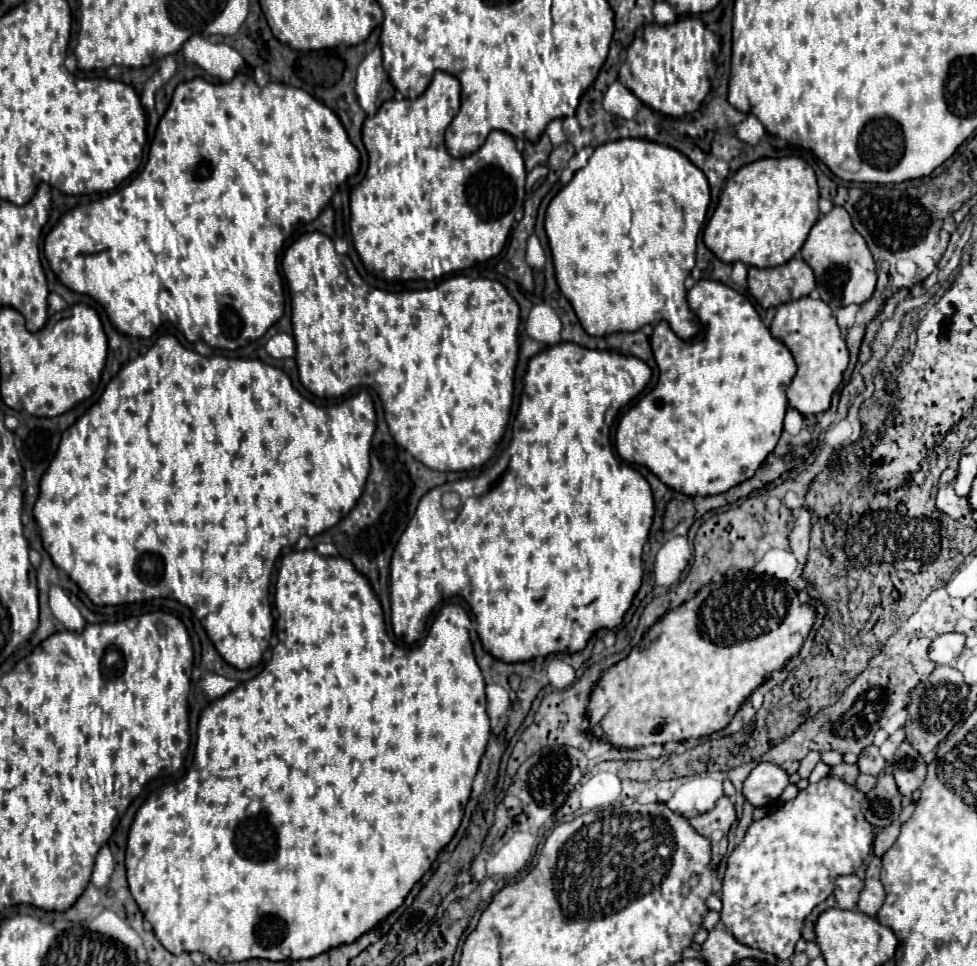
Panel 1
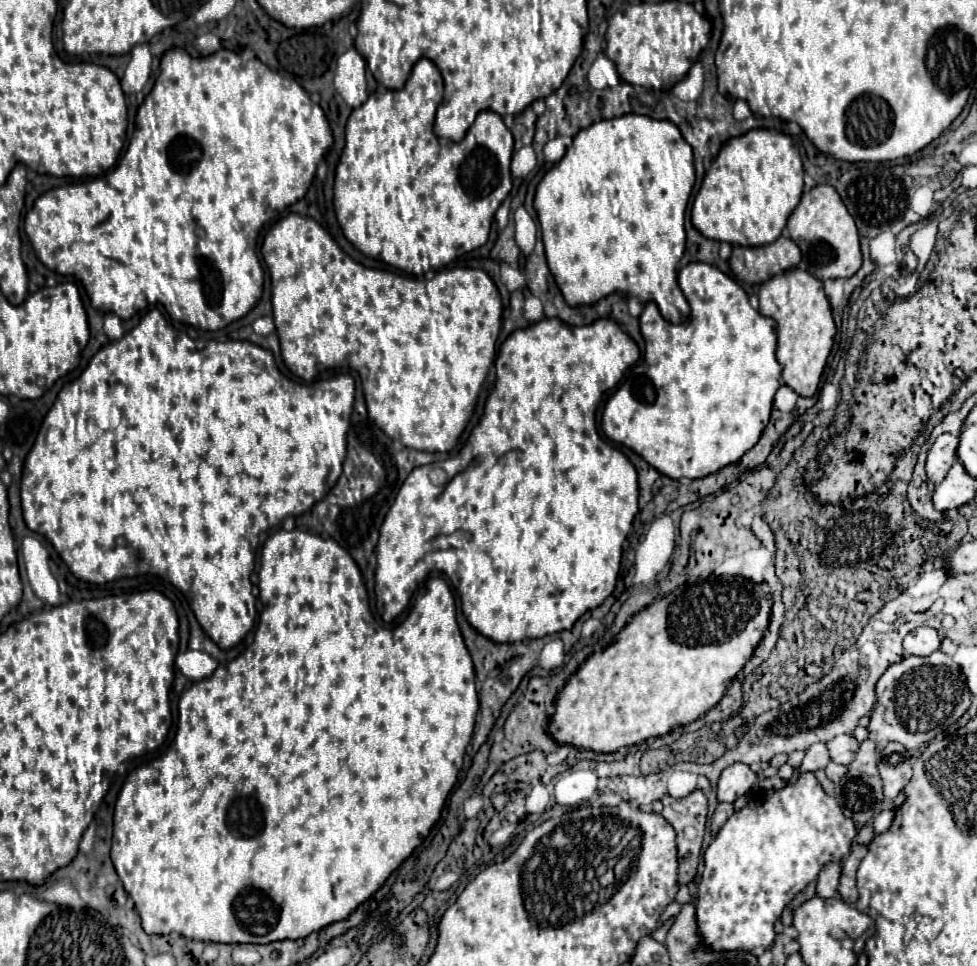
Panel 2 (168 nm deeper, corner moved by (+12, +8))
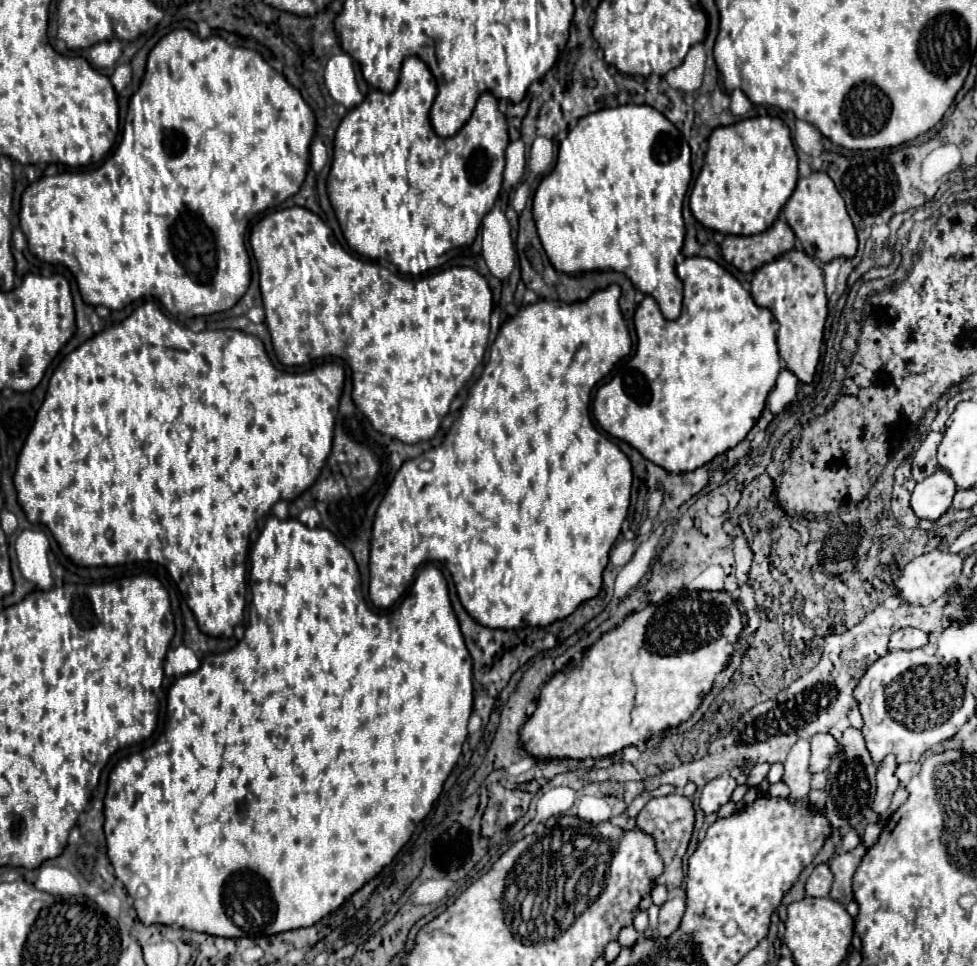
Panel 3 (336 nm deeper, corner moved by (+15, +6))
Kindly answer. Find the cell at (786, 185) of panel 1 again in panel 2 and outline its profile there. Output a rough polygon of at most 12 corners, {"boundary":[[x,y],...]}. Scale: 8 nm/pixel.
{"boundary":[[789,135],[729,139],[691,207],[713,241],[777,241],[803,195]]}

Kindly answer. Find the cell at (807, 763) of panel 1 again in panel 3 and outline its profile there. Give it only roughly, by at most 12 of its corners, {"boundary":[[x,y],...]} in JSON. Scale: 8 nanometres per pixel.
{"boundary":[[770,765],[752,767],[746,779],[748,787],[758,787]]}

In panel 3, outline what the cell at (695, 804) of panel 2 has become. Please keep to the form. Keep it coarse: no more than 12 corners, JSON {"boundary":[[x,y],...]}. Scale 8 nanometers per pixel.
{"boundary":[[678,793],[650,799],[636,829],[654,839],[664,871],[654,885],[680,887],[694,807]]}

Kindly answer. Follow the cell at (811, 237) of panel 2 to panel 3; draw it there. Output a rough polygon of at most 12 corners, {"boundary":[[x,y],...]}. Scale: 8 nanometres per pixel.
{"boundary":[[828,173],[800,177],[784,215],[812,259],[858,247]]}

